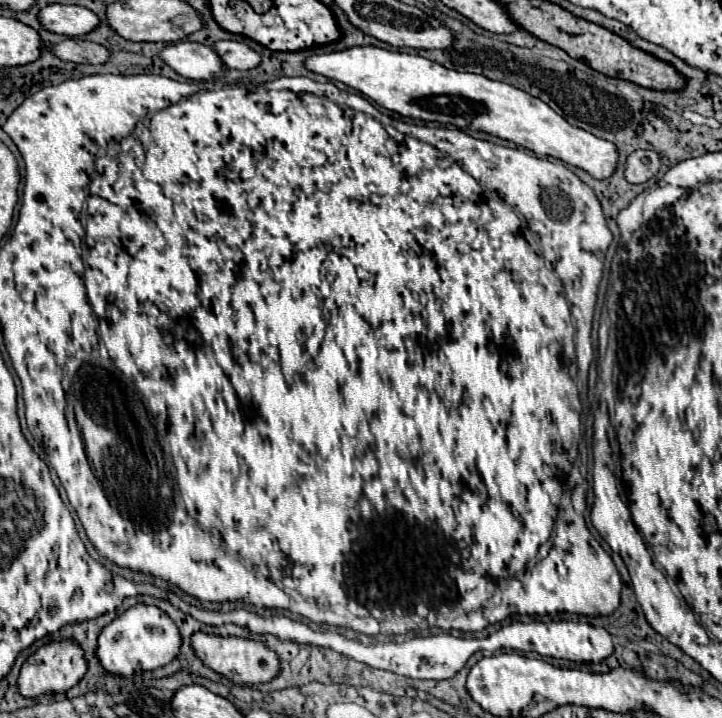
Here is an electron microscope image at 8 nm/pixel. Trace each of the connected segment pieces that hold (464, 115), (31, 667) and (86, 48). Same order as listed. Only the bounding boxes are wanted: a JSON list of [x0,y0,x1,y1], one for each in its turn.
[[306,46,618,180],[16,642,86,698],[54,38,110,64]]

